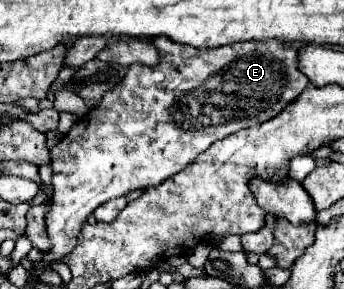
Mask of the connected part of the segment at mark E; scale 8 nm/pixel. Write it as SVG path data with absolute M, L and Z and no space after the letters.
M157 36L153 46L159 52L159 64L129 66L125 78L115 88L105 92L101 104L91 110L89 116L77 120L69 134L65 134L63 140L51 150L53 198L51 212L47 216L47 232L53 248L51 252L45 252L47 260L61 260L73 250L81 222L85 222L99 204L117 196L125 196L135 188L161 184L191 164L213 142L275 118L309 84L307 76L297 68L297 50L285 46L279 40L237 42L221 48L193 48L173 44L167 36Z

